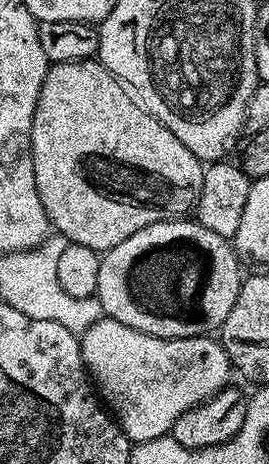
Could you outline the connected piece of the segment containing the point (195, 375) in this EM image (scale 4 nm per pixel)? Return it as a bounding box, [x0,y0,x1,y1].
[79,316,231,444]

